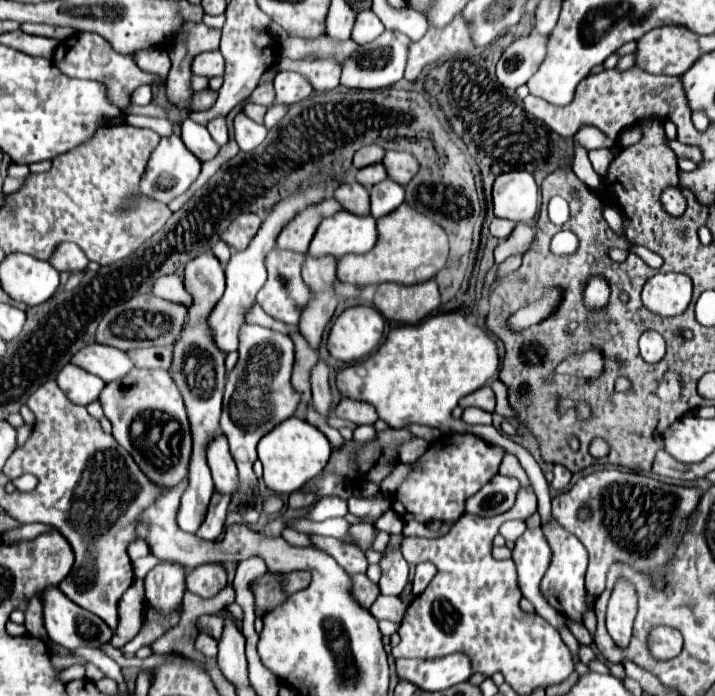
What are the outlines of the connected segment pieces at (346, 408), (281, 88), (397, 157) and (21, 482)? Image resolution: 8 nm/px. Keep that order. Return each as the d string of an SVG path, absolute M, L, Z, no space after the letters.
M341 399L341 403L335 407L335 415L347 421L353 421L355 425L365 425L365 423L375 423L379 415L375 413L373 405L367 405L365 401L355 401L355 399Z
M281 71L275 77L275 101L273 103L291 105L291 103L307 99L311 95L311 91L313 91L313 87L303 75L293 73L293 71Z
M387 151L383 165L387 169L387 177L401 185L407 185L419 171L419 161L415 161L415 157L405 151Z
M21 475L17 479L13 479L13 485L19 489L19 491L33 491L37 487L37 477L33 475Z

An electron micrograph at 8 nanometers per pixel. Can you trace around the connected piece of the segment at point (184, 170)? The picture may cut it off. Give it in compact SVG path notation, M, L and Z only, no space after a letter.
M177 135L165 137L165 139L161 139L161 143L157 145L157 149L153 151L153 155L149 159L147 171L145 171L145 175L141 177L141 183L139 183L139 195L167 205L177 195L181 195L189 189L189 185L197 179L199 171L201 171L201 161L185 149L181 137L177 137Z

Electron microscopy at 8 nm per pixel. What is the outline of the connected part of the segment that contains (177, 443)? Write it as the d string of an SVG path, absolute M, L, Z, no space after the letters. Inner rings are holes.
M131 369L123 379L107 383L99 395L99 401L105 417L113 425L115 441L131 453L133 461L149 481L155 481L155 485L163 489L173 489L187 479L193 437L183 397L167 371ZM125 389L131 391L131 397Z

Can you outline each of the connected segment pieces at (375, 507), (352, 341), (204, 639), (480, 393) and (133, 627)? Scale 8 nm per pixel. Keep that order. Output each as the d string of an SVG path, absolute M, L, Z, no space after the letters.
M379 493L377 497L371 497L371 499L365 499L365 497L349 499L349 513L371 519L371 521L377 521L390 508L391 500L385 493Z
M349 307L333 323L327 349L343 363L361 361L377 349L383 337L383 329L383 315L375 307Z
M199 633L197 641L195 641L195 649L199 653L203 653L205 657L217 657L217 641L205 633Z
M485 385L485 387L477 389L475 393L463 397L463 399L459 401L459 405L461 405L463 409L467 409L467 407L479 407L479 409L483 409L483 411L493 413L493 411L495 411L495 393L493 393L491 387Z
M135 579L119 601L119 627L111 639L111 645L115 649L121 649L133 635L137 635L143 623L145 609L147 609L147 601L143 591L143 579Z

